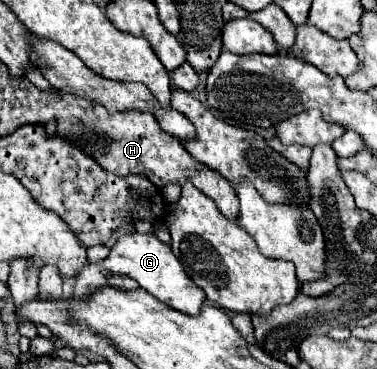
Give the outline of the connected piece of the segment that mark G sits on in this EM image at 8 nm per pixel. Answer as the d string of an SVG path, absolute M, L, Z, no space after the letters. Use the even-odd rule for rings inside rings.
M132 232L132 234L124 234L116 240L116 244L110 248L110 256L100 264L100 266L84 266L82 274L76 280L74 286L74 296L86 296L92 290L100 288L106 284L106 276L108 274L124 274L134 278L140 288L144 288L146 292L150 292L156 300L160 300L162 304L184 312L184 314L198 314L202 302L206 300L204 292L190 280L190 276L184 272L182 264L176 260L176 256L172 254L172 248L164 242L160 242L156 238L156 234L140 234L140 232Z

